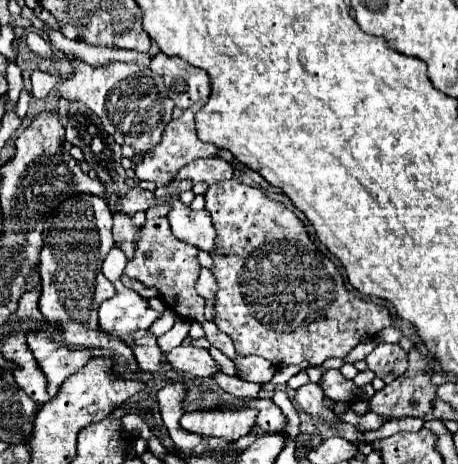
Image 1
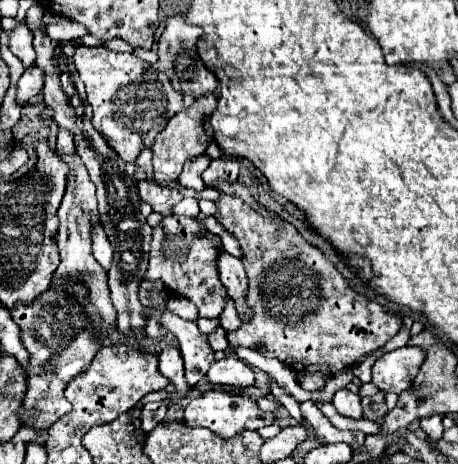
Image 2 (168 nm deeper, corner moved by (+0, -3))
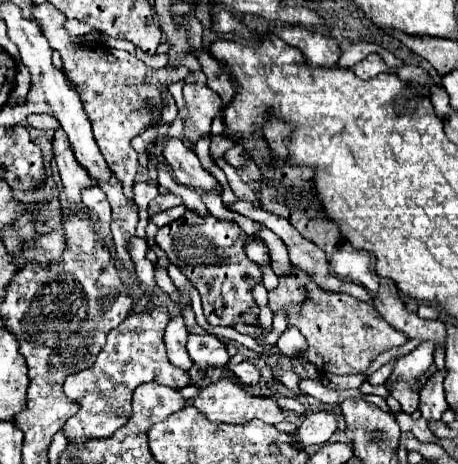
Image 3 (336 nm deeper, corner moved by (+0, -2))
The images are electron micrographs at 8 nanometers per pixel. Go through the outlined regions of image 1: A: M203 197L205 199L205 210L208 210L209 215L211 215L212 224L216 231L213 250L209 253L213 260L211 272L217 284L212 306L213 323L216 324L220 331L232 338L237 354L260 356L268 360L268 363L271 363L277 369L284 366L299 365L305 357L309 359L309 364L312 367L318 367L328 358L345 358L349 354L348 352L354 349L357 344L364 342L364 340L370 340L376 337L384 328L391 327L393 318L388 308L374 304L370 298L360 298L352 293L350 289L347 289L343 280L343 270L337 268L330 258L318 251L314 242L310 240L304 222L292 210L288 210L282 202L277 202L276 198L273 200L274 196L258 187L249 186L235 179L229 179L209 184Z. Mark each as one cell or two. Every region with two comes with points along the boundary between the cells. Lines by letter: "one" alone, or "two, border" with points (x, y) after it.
A: one

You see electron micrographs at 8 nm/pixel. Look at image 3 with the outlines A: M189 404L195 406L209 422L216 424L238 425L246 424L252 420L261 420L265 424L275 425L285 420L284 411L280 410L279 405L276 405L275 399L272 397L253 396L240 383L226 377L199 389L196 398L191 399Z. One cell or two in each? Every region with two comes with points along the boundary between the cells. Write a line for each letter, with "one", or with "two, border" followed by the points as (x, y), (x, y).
A: one

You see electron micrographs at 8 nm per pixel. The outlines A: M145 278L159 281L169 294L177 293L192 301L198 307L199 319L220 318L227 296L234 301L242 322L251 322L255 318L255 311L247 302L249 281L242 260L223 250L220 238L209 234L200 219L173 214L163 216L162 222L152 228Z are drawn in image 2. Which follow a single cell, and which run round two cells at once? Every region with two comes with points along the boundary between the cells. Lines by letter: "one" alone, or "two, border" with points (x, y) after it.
A: two, border (222, 249), (219, 252), (216, 263), (220, 282), (225, 288), (227, 295)

